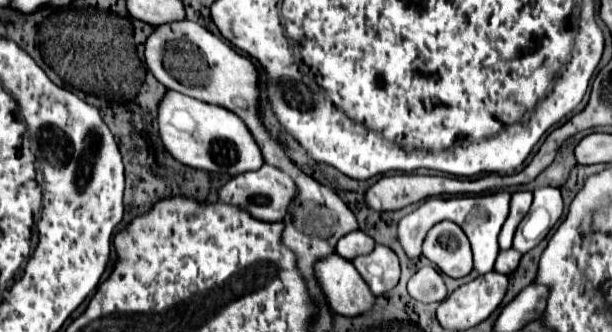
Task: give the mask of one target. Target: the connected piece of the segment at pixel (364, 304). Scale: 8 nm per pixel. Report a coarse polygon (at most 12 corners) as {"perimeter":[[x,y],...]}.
{"perimeter":[[339,254],[315,262],[333,312],[357,316],[375,302],[355,266]]}

